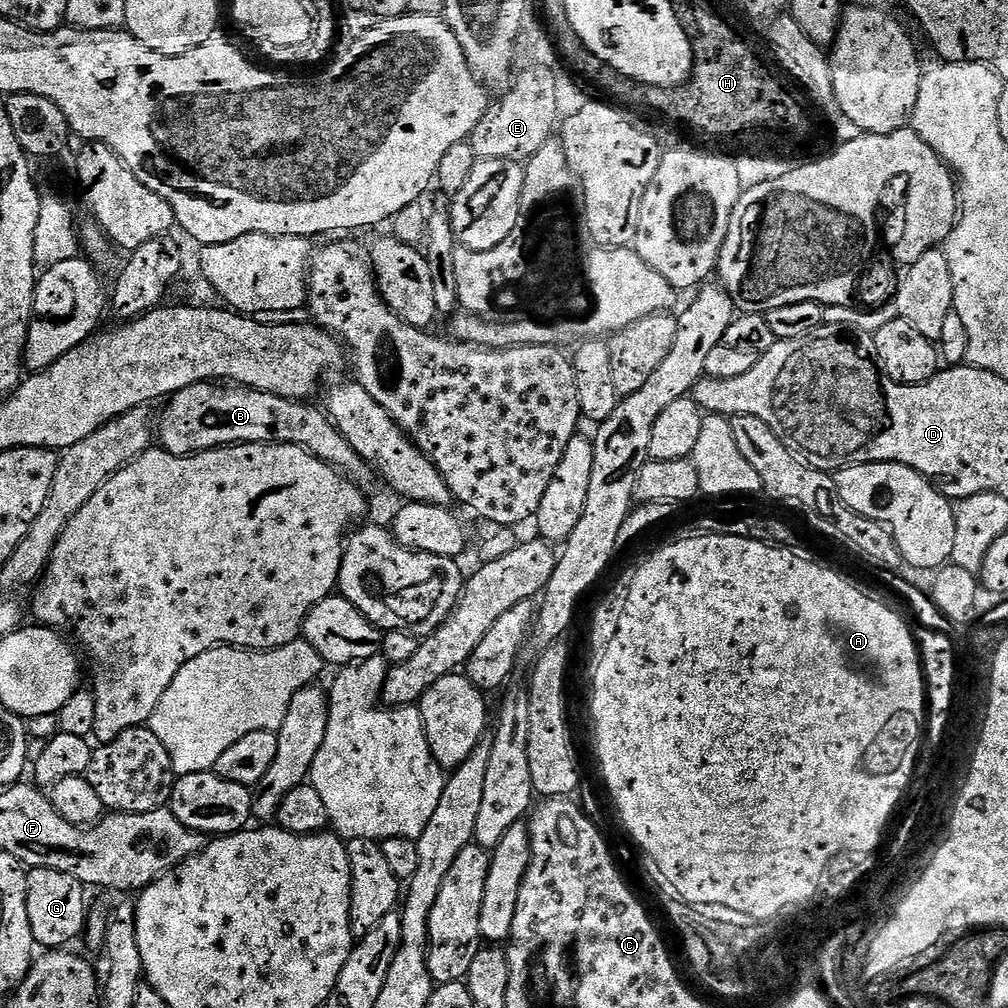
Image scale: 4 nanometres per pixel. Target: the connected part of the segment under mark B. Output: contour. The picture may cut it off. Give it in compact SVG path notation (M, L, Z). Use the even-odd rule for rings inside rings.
M205 382L186 386L186 390L178 390L163 405L164 413L158 416L158 444L165 452L175 456L195 456L198 452L210 452L214 448L227 448L234 444L293 444L305 448L322 462L326 462L337 472L344 473L349 480L361 486L374 476L373 469L342 438L336 425L328 419L323 411L311 408L311 403L302 400L282 398L278 394L259 392L243 386L221 386L216 382Z

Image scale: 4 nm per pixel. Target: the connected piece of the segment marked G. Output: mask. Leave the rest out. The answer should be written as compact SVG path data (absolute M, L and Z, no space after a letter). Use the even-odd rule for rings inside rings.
M34 868L27 873L28 877L28 917L30 930L37 945L44 950L60 950L71 940L80 940L86 927L84 912L85 885L70 874L62 874L49 868Z

